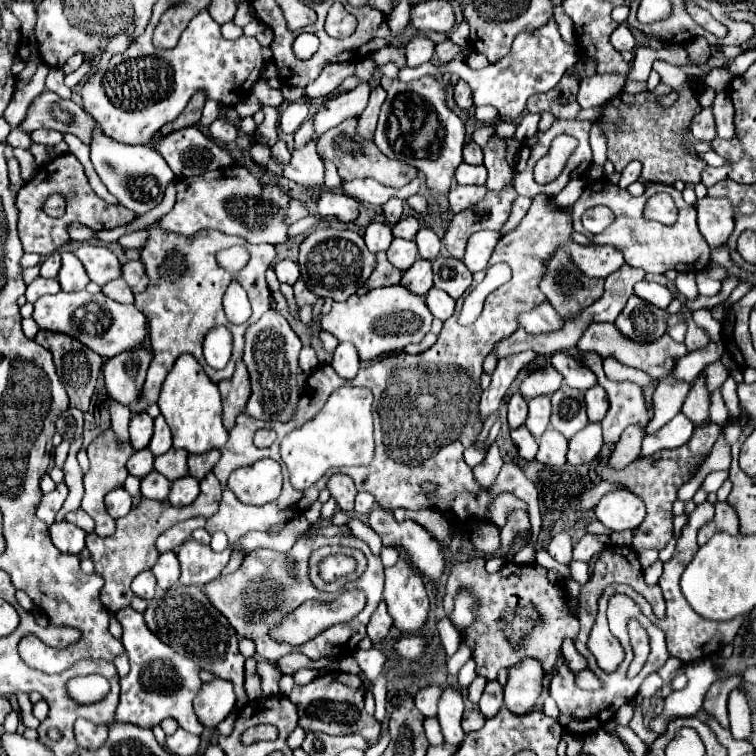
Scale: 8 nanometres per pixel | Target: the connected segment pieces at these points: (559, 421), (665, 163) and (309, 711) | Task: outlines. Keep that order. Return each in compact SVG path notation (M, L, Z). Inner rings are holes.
M561 385L559 391L553 393L551 403L553 403L551 427L559 431L563 437L571 439L577 431L581 431L589 423L585 413L583 391L571 389L569 385Z
M659 85L653 93L645 91L639 95L619 93L605 107L601 117L597 119L607 133L607 157L613 161L615 171L623 171L625 165L633 159L643 163L641 177L647 183L667 183L673 185L677 179L683 183L699 183L701 171L705 169L705 161L701 157L693 157L683 147L681 131L691 123L691 119L701 111L697 103L695 89L683 89L681 97L671 107L659 107L659 91L671 91L667 85Z
M343 671L325 673L323 677L317 677L303 687L295 685L289 699L297 705L299 725L305 731L321 731L327 735L359 733L369 743L375 743L381 733L381 725L377 723L377 719L371 719L363 709L365 689L363 689L361 679L357 675L343 673Z

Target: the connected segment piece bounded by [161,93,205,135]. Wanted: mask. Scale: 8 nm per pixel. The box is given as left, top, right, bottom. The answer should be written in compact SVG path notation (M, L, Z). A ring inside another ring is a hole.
M195 93L189 101L189 105L183 109L183 113L177 117L177 121L171 121L169 125L165 125L161 129L161 135L169 135L177 129L185 129L185 127L193 127L199 123L199 117L201 117L201 111L203 111L203 105L205 105L205 95L203 93Z

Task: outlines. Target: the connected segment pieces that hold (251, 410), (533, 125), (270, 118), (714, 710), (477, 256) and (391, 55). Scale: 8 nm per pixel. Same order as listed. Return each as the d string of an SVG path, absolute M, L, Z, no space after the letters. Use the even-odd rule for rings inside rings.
M275 309L267 311L255 325L247 329L243 353L243 363L251 377L251 397L245 409L247 415L263 421L289 421L289 417L293 417L297 401L301 397L297 385L299 351L301 351L299 337L289 327L287 319Z
M527 113L527 115L519 121L517 131L515 131L515 137L517 137L519 141L529 139L529 137L537 131L537 127L539 127L539 119L541 119L539 113Z
M263 106L264 121L257 126L258 143L272 147L278 141L277 122L278 110L275 107Z
M733 677L725 683L715 683L707 697L705 697L705 703L703 703L703 711L711 717L715 717L723 727L729 727L729 719L727 719L727 697L729 697L729 691L735 689L739 685L739 679Z
M477 231L469 237L463 263L467 265L467 269L471 273L483 271L487 267L487 261L499 239L501 239L501 233L497 233L497 231Z
M388 45L372 54L378 65L393 62L398 68L406 66L405 50L403 46Z

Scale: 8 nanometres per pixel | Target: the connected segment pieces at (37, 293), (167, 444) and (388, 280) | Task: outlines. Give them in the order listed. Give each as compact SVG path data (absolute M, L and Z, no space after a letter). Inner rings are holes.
M37 277L25 291L25 297L29 303L35 303L39 297L47 295L47 293L59 293L61 287L59 287L59 281L57 279L43 279L43 277Z
M159 415L155 419L155 433L153 433L153 439L149 443L149 449L153 455L163 455L165 451L171 449L171 429L165 423L163 415Z
M377 253L377 265L371 273L371 277L365 281L363 287L387 287L387 285L397 285L401 281L401 271L393 269L385 253Z

